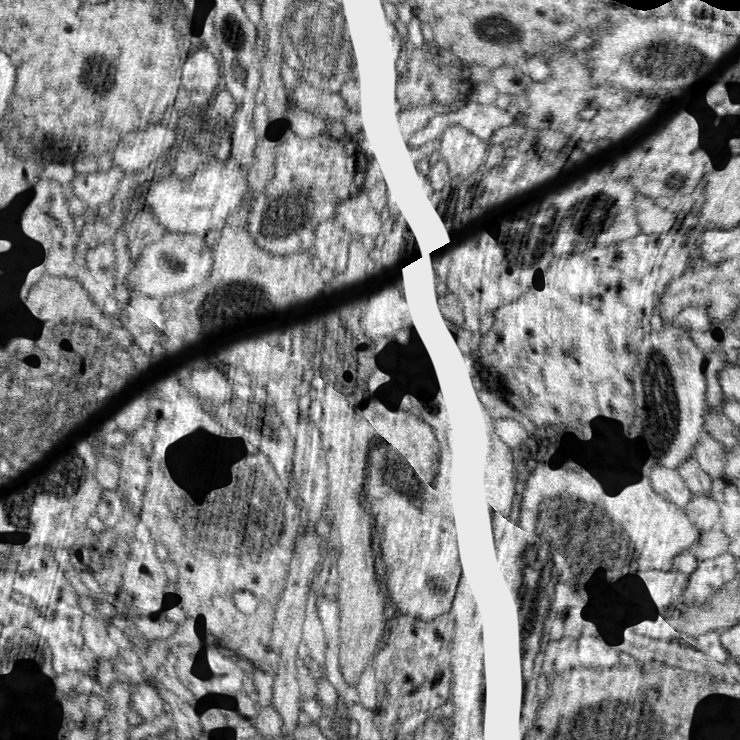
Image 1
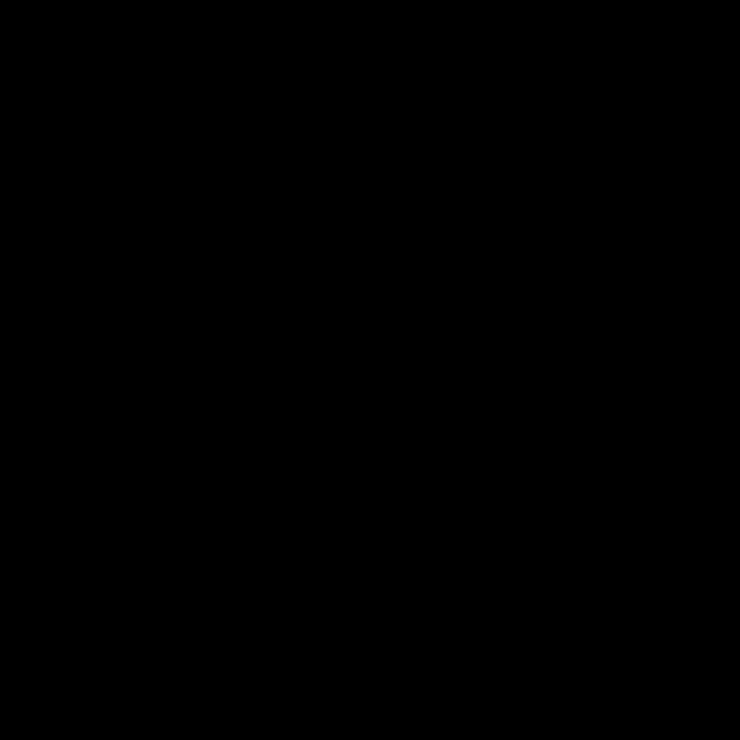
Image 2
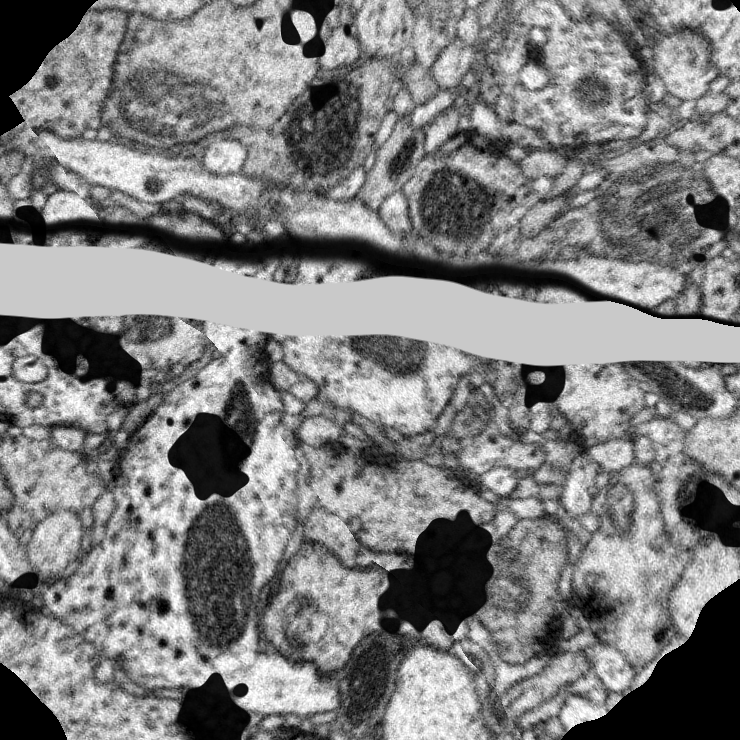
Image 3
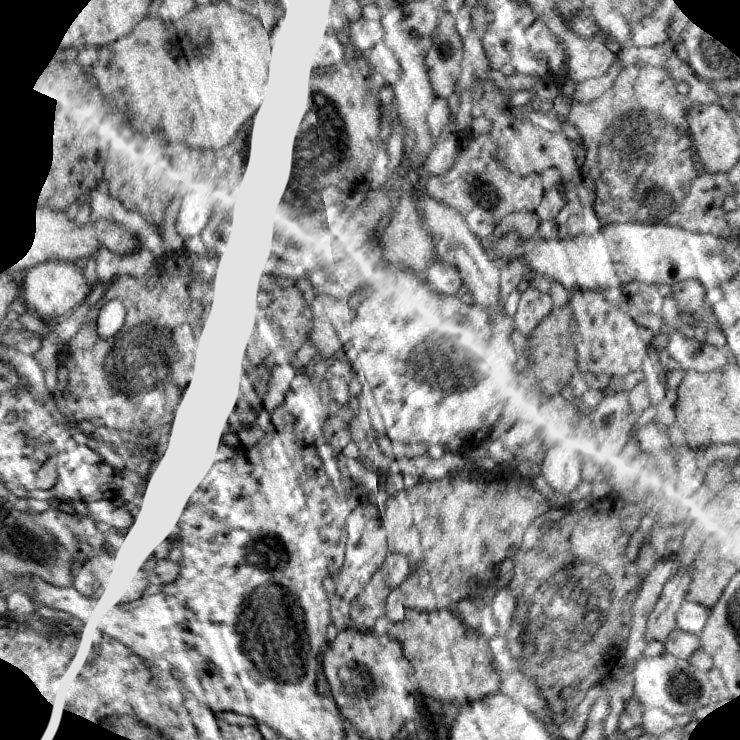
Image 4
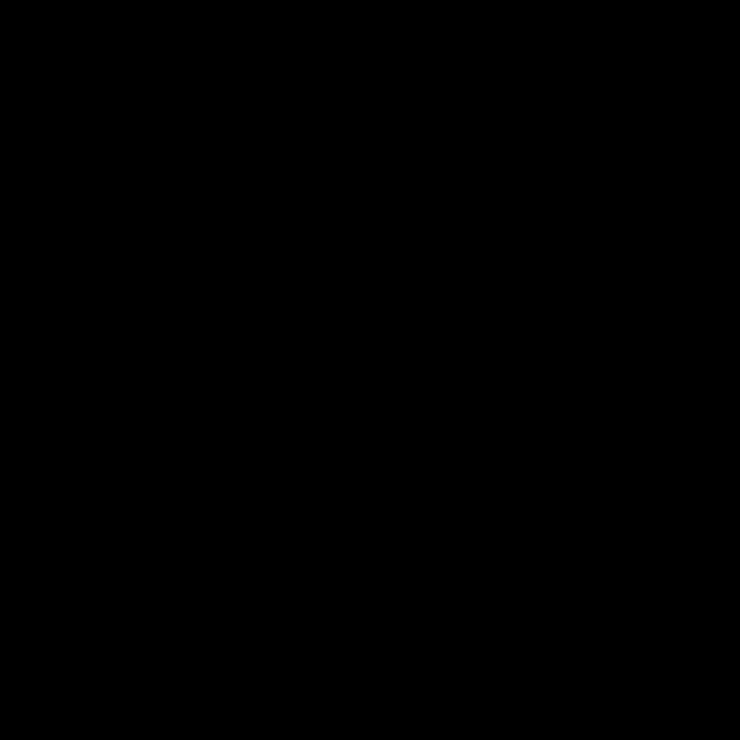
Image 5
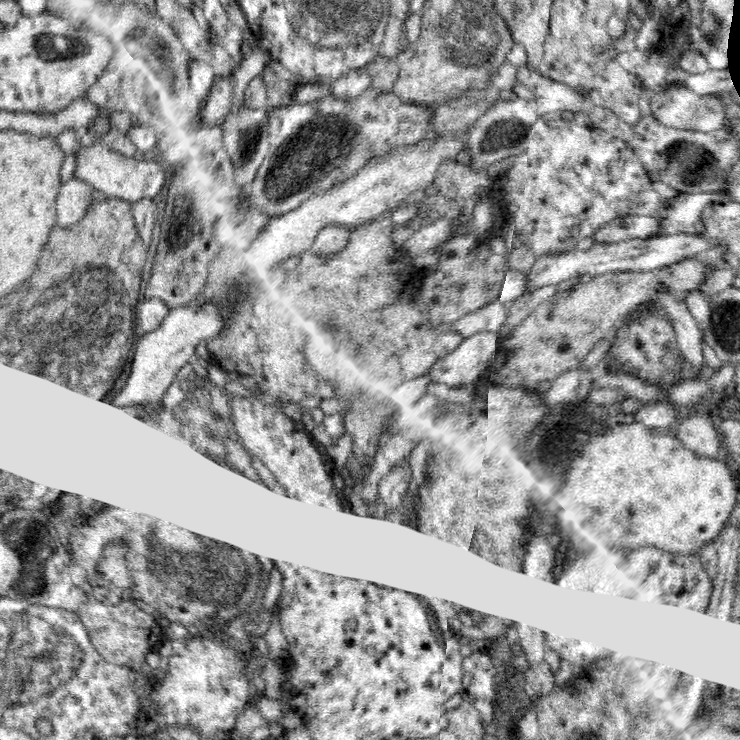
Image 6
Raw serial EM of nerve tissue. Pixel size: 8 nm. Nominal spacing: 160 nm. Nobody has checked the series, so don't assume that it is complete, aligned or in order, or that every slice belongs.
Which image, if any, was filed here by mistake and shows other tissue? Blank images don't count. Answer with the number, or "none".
none

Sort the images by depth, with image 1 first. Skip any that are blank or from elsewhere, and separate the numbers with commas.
1, 6, 3, 4

